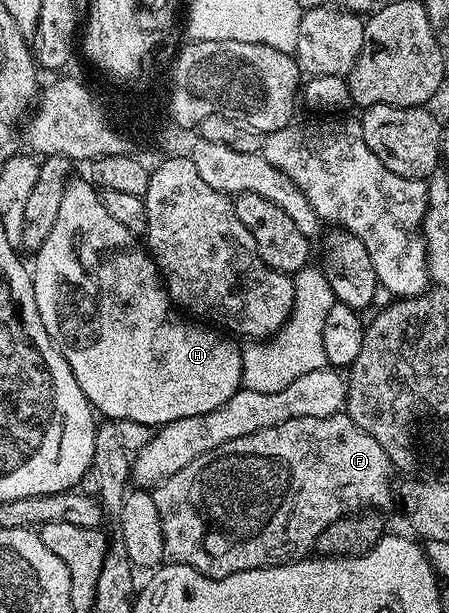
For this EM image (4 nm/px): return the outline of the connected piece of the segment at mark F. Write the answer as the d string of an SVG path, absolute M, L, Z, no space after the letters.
M346 414L324 418L290 418L290 422L282 422L278 426L270 426L254 434L246 434L246 438L234 438L234 442L222 442L222 446L210 450L210 454L202 454L202 458L194 458L190 466L182 466L178 474L170 474L170 478L157 484L152 497L154 506L158 506L158 518L162 522L165 553L175 563L185 564L198 570L203 576L221 580L230 574L238 574L255 568L273 568L290 564L293 560L305 559L315 549L318 534L322 534L326 526L361 510L384 510L384 507L394 500L392 493L394 484L388 481L392 475L394 475L394 469L386 450L382 450L382 446L378 446L378 442L374 442L374 438L370 438L366 430L362 430Z

